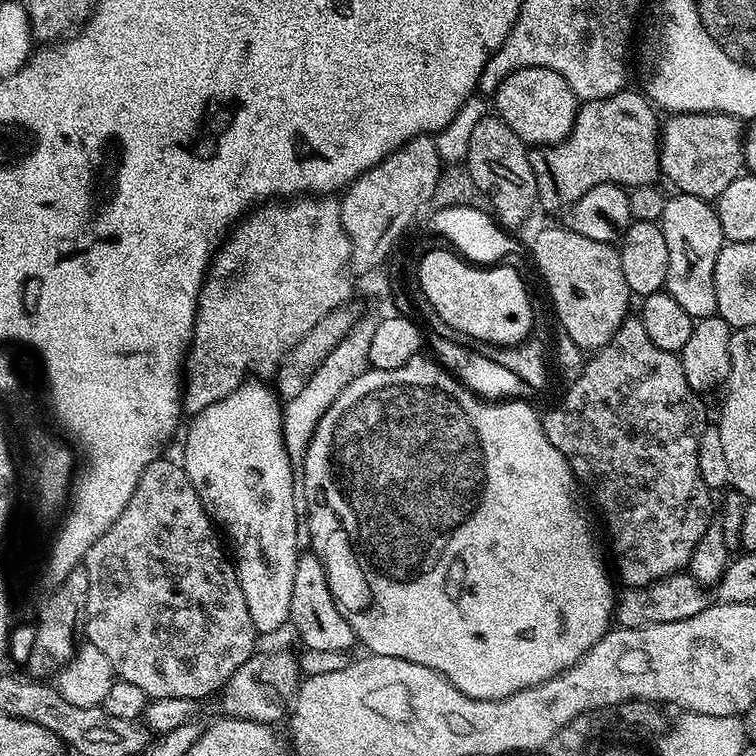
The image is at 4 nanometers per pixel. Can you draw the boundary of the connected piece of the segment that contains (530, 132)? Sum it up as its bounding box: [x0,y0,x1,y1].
[494,68,578,146]

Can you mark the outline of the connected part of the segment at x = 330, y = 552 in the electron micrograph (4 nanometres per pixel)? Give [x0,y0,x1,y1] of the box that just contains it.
[304,355,618,700]

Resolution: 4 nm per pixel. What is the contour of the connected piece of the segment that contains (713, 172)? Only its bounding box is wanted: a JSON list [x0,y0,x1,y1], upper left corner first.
[660,112,745,202]

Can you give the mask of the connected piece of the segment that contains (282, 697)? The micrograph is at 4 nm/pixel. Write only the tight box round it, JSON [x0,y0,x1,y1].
[218,651,301,725]

